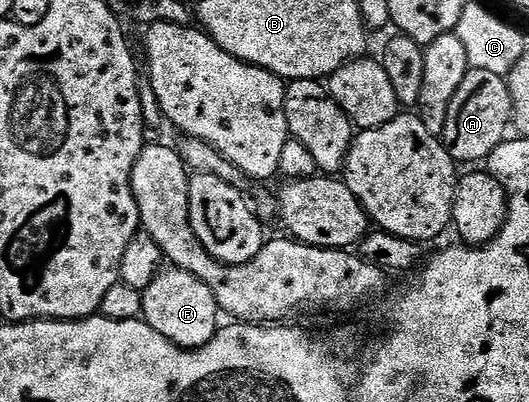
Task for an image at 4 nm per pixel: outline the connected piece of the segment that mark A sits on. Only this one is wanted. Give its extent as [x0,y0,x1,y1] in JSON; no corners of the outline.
[443,67,512,165]

